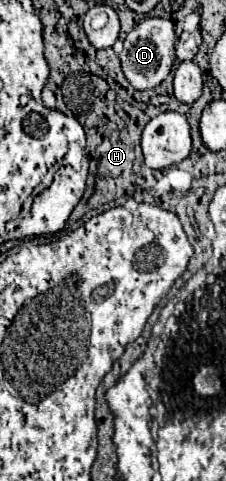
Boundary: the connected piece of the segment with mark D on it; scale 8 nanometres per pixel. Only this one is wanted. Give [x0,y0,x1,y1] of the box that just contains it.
[120,18,174,90]

